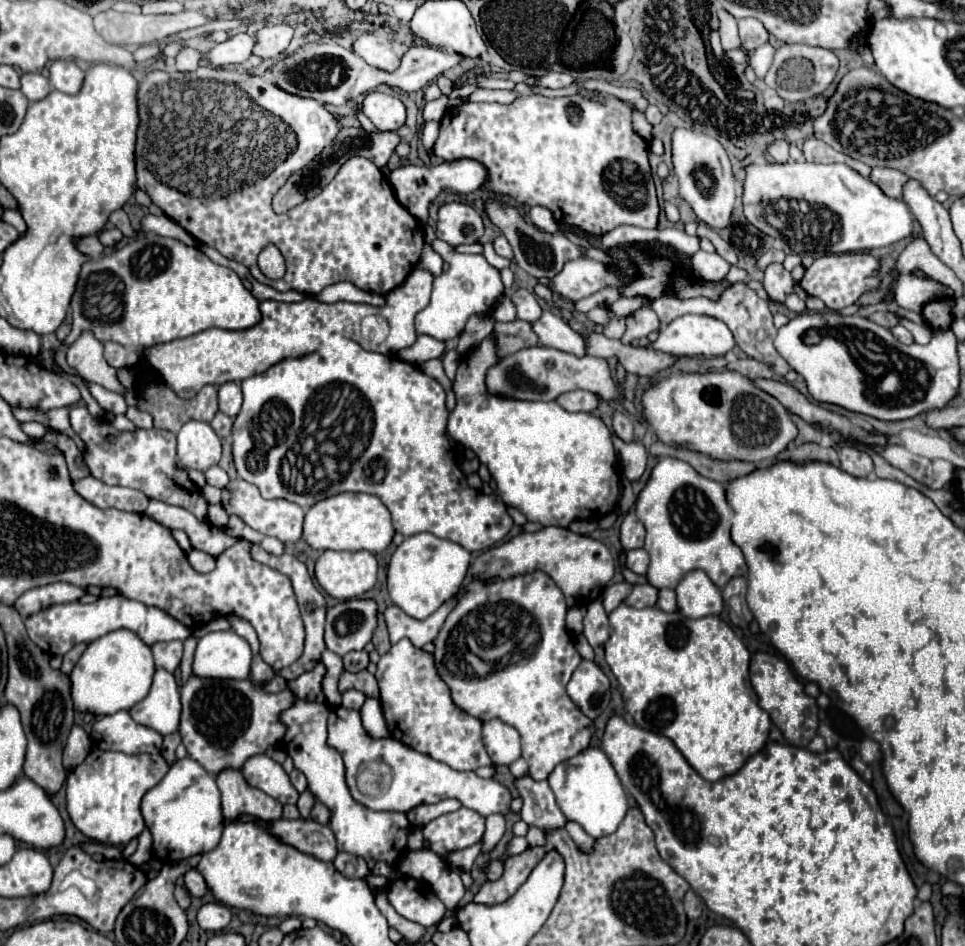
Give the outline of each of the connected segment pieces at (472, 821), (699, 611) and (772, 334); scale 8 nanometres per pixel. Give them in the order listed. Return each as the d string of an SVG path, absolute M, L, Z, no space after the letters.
M460 808L424 824L422 834L428 848L438 856L444 856L480 842L484 834L484 818L470 808Z
M702 570L688 572L682 582L676 586L678 608L686 618L718 616L724 610L724 600L720 590Z
M738 282L738 284L732 284L728 286L722 296L718 300L710 300L706 296L698 296L698 298L690 298L690 300L678 300L678 298L658 298L658 300L652 300L650 308L656 312L660 324L670 324L674 318L678 316L684 316L684 314L706 314L706 316L712 316L712 318L718 318L722 320L734 334L734 340L736 344L754 360L760 360L764 364L770 364L774 366L774 372L784 376L790 366L786 364L786 360L776 352L774 348L774 338L776 338L776 326L772 324L772 312L768 308L768 304L764 300L760 300L756 296L754 290L750 290L744 282Z

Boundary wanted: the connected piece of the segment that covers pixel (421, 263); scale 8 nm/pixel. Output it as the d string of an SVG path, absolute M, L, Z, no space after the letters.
M424 244L424 248L422 248L422 256L420 256L420 260L418 260L418 268L422 268L422 270L430 271L434 276L438 276L440 272L442 272L442 258L438 256L438 252L434 252L432 250L432 246L430 244Z

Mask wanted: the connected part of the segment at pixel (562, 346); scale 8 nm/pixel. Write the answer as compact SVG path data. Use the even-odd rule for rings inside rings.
M542 314L536 322L530 322L540 344L550 348L558 348L562 352L570 352L576 356L584 356L584 340L556 314Z

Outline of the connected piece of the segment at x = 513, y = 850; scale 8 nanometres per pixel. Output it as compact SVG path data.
M514 836L514 838L507 844L507 852L511 855L522 854L528 848L526 838L522 836Z

